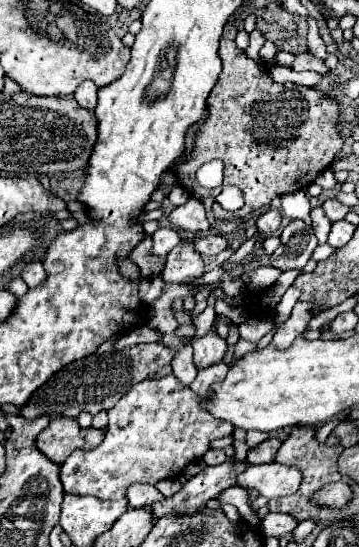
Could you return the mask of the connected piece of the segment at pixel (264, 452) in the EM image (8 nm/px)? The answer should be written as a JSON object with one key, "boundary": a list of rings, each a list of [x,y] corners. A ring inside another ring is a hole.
{"boundary":[[[269,438],[269,440],[261,442],[257,448],[249,450],[247,462],[249,462],[249,464],[269,464],[269,462],[275,460],[275,454],[277,454],[279,448],[281,448],[281,440]]]}

